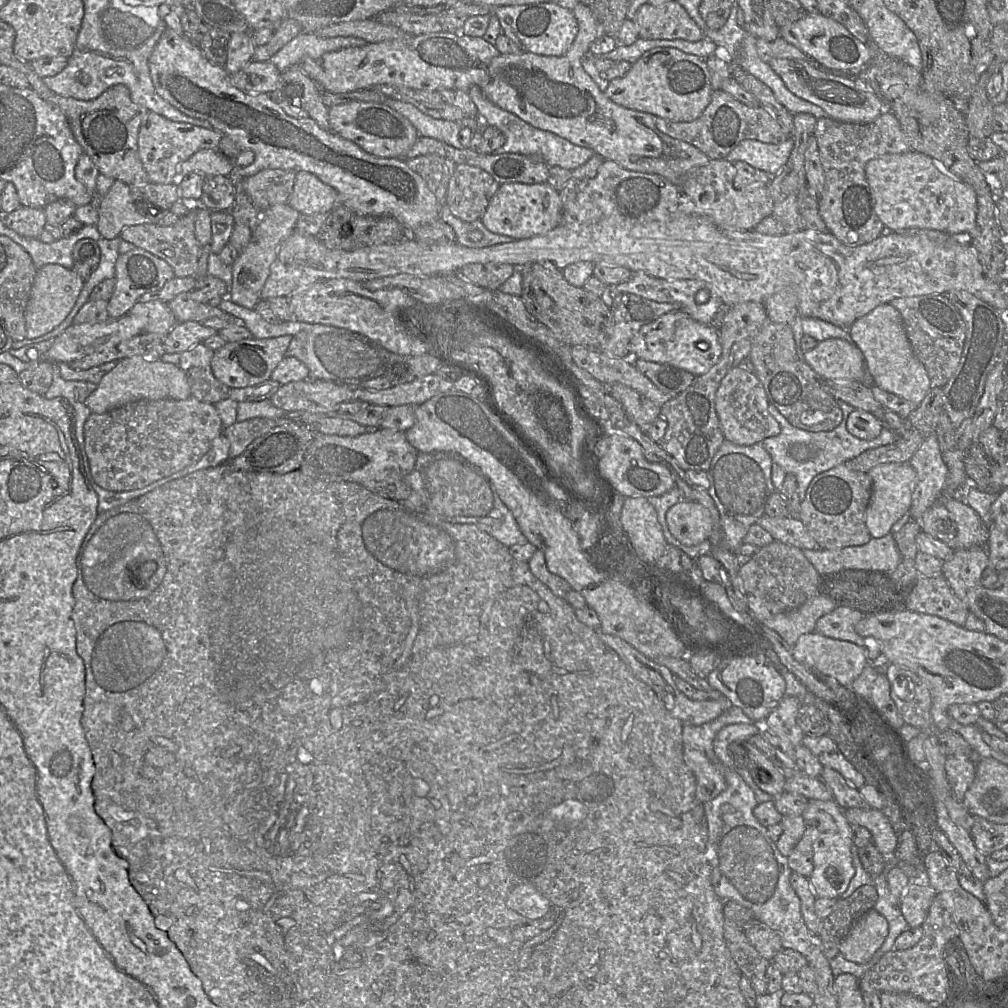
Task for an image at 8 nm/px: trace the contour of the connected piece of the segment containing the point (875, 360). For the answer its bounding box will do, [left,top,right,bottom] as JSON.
[849,303,931,406]

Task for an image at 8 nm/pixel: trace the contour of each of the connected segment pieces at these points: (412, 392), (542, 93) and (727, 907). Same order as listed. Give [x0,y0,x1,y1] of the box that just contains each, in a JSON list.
[[355,373,453,407],[482,2,710,183],[723,900,771,995]]

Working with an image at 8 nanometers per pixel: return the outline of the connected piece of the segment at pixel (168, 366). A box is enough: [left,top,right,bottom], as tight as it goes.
[85,355,191,414]

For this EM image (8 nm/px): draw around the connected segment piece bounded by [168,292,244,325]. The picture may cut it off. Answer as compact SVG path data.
M183 292L172 299L168 306L177 322L203 322L206 319L217 317L229 323L229 325L244 325L241 319L224 312L219 307L213 307L192 299L190 292Z

